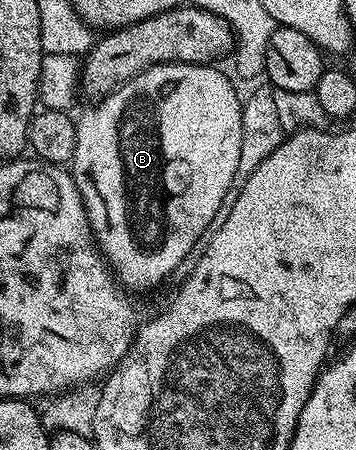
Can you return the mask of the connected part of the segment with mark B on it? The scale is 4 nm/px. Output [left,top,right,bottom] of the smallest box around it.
[72,61,243,290]

